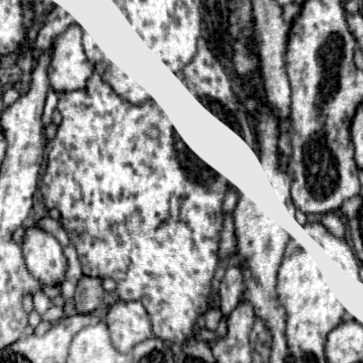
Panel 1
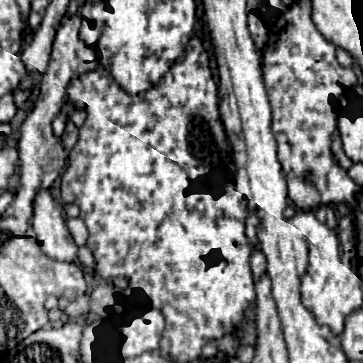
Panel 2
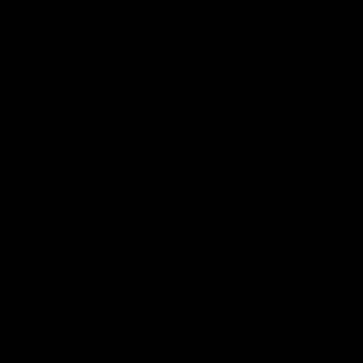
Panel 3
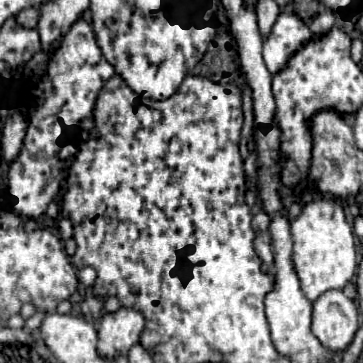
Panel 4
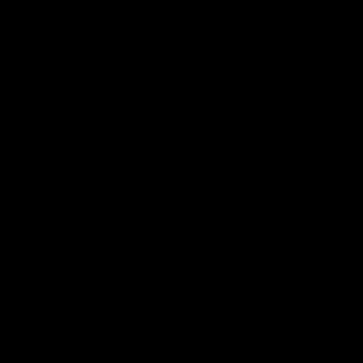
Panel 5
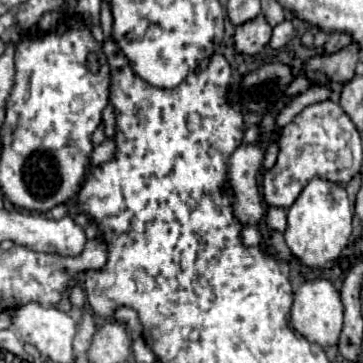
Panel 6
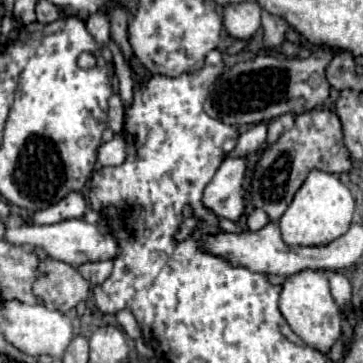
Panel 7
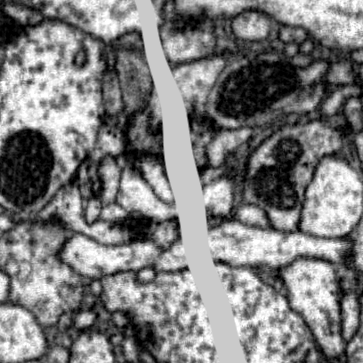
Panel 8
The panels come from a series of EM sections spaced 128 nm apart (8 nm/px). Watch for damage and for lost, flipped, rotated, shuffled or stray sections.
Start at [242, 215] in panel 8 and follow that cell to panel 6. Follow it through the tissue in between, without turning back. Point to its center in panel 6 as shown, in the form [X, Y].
[276, 218]

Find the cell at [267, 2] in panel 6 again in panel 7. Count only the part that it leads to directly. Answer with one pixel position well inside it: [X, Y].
[275, 29]

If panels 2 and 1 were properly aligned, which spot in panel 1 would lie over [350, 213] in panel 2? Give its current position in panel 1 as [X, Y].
[362, 217]

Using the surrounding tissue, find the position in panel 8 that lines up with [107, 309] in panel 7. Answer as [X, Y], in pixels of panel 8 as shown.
[94, 313]

